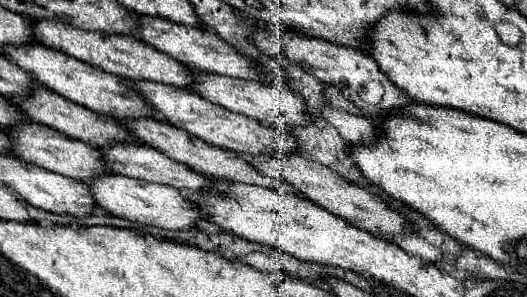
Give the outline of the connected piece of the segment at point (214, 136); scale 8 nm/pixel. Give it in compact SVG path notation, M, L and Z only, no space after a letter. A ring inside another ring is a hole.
M143 80L131 82L131 86L137 88L149 104L153 104L153 110L159 118L163 116L165 120L169 120L169 124L183 128L189 134L193 134L213 146L233 150L233 152L245 152L245 154L253 154L253 156L257 156L257 154L297 154L297 150L299 150L299 144L297 144L295 136L291 134L291 130L273 128L259 120L225 110L223 106L217 106L205 98L199 98L199 94L195 94L191 90L179 90L175 86L143 82Z

